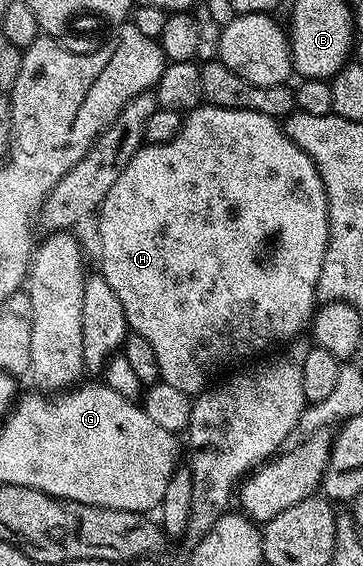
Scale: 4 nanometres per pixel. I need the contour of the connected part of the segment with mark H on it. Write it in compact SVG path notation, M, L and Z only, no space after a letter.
M201 105L187 112L174 138L165 143L142 145L138 153L130 157L130 165L122 169L118 181L114 181L110 193L106 193L101 201L96 221L96 235L100 238L98 273L106 277L110 289L114 289L118 301L122 301L129 328L150 341L154 357L158 357L159 382L174 385L174 389L182 389L182 393L196 397L217 378L215 375L223 367L228 367L247 355L256 355L267 347L288 343L295 335L300 335L303 331L305 334L309 330L318 306L318 273L322 273L322 261L328 248L326 189L312 158L284 132L283 126L277 120L268 115L211 105Z

